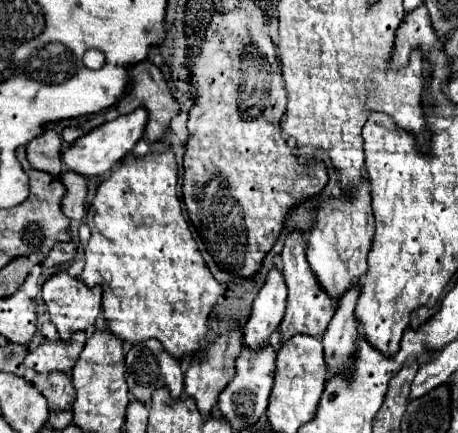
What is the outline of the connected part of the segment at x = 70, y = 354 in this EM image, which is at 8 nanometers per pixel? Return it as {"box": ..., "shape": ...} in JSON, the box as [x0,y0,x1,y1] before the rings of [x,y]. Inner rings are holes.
{"box":[24,331,86,373],"shape":[[[78,331],[72,335],[72,341],[46,341],[38,349],[34,349],[26,359],[24,365],[34,369],[36,373],[52,373],[52,371],[70,371],[78,357],[80,351],[84,349],[86,343],[86,333]]]}

